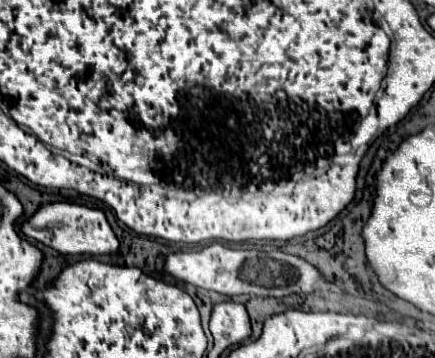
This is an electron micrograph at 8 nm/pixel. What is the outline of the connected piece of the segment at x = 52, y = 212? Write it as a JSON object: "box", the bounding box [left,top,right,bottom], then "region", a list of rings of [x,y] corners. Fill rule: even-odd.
{"box":[21,203,119,255],"region":[[[77,203],[43,205],[33,217],[21,223],[21,231],[29,239],[35,239],[47,247],[53,247],[63,255],[105,255],[105,253],[115,253],[119,249],[119,239],[115,237],[111,225],[107,223],[105,213],[101,209],[93,209]],[[53,221],[59,221],[61,225],[51,227]]]}

